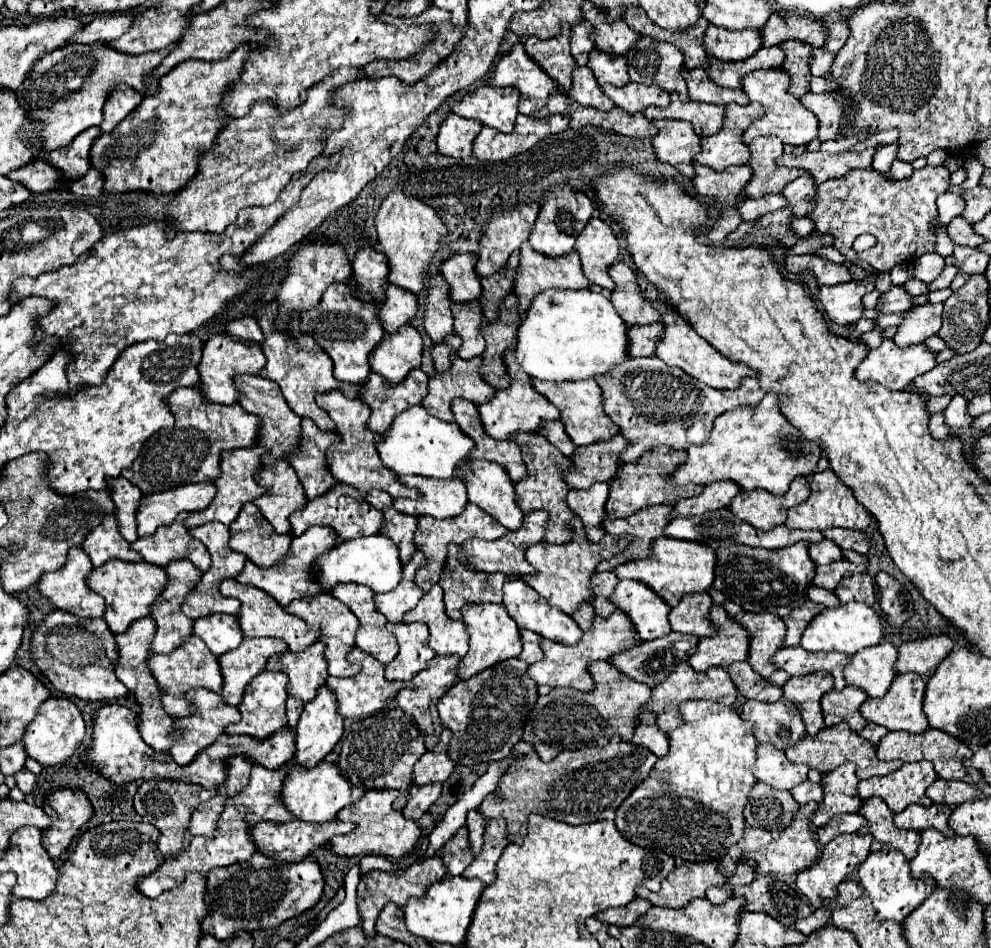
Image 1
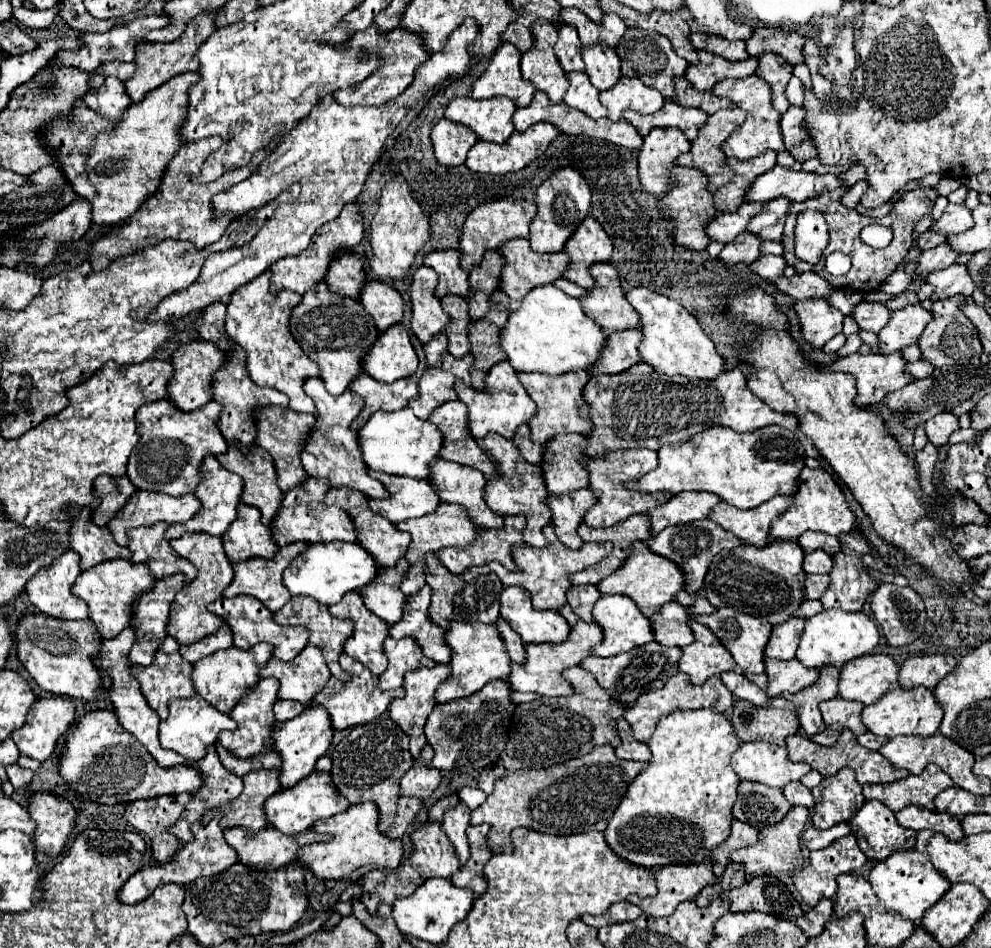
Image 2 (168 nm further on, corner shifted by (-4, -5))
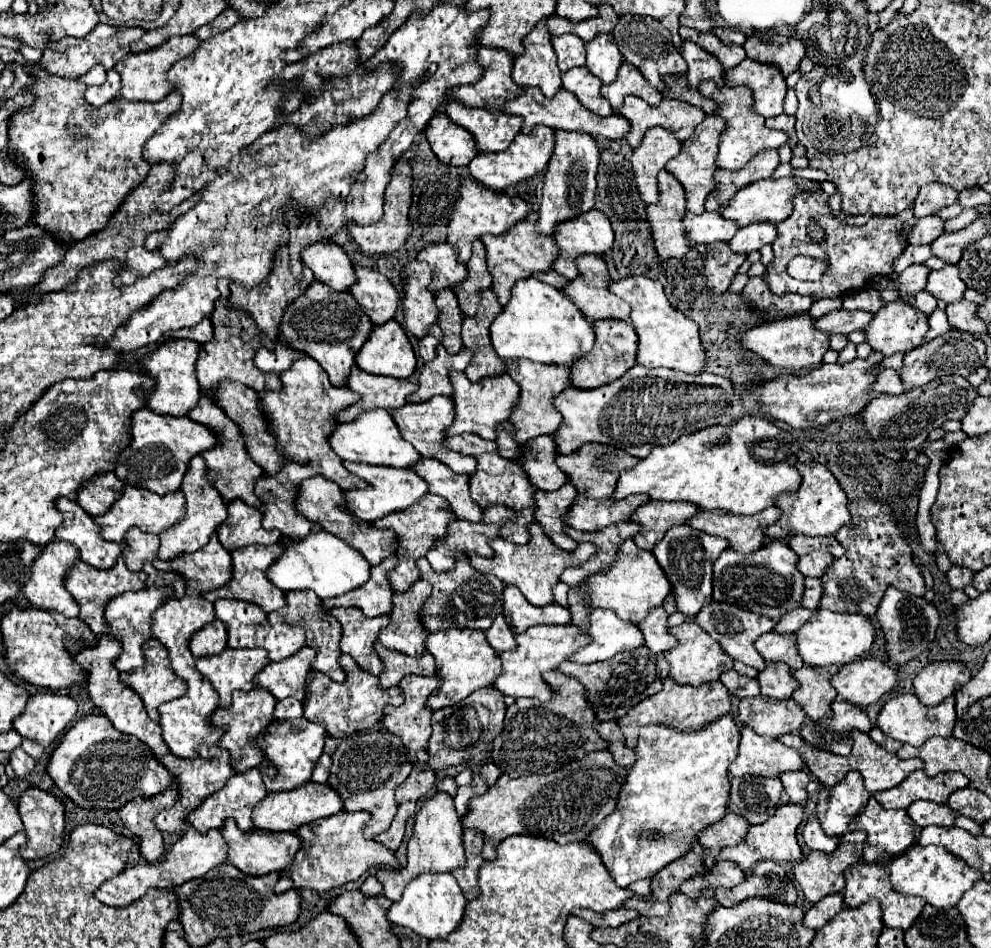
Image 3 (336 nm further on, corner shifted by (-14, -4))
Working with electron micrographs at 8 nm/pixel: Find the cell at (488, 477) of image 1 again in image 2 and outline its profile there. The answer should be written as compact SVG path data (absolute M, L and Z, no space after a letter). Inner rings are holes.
M435 458L433 462L429 462L429 482L435 488L437 496L441 498L441 502L455 502L461 504L467 510L467 516L473 524L477 524L479 528L501 528L503 518L499 514L495 514L493 510L485 508L485 500L483 500L483 486L485 486L485 476L479 470L473 470L469 466L461 466L461 464L453 464L453 462L445 462Z

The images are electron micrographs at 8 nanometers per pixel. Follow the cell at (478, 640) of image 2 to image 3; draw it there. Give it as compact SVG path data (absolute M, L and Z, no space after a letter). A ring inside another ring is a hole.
M451 629L451 631L439 631L431 633L427 639L427 651L437 661L437 677L441 679L435 693L431 693L427 705L431 709L443 709L461 703L467 695L481 687L489 687L495 677L499 677L499 671L503 669L499 665L499 651L491 649L487 645L487 637L483 631L475 629Z

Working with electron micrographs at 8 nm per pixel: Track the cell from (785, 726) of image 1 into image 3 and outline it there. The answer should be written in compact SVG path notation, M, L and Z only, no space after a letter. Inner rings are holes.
M749 697L739 703L739 721L755 729L755 733L777 739L785 733L795 733L803 725L805 713L793 699L777 701L769 697Z

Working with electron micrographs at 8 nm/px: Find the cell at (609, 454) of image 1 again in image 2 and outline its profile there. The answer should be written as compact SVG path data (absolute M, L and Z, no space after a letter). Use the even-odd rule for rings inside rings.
M557 434L551 442L545 444L545 454L543 454L545 458L543 458L543 462L539 466L543 470L545 486L547 486L547 490L551 494L569 494L573 490L589 486L585 468L579 464L579 460L583 458L579 446L583 442L585 442L585 436L581 436L581 434Z

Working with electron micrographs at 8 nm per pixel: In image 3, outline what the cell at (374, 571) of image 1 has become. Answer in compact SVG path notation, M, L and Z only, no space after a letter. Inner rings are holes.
M323 531L311 533L299 543L291 541L289 537L283 537L283 543L287 545L287 551L267 571L267 577L273 581L273 585L277 585L283 591L311 589L325 601L325 599L339 597L347 591L353 591L369 581L371 565L365 561L365 557L357 549L353 549L351 545L347 545L345 541L341 541L331 533L323 533Z

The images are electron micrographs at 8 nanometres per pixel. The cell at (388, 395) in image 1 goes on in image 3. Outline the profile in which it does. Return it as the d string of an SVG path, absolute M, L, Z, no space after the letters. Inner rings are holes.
M353 367L347 377L347 387L361 395L359 403L351 405L349 409L343 409L337 415L337 421L351 423L359 417L363 411L373 409L397 409L407 403L407 395L415 393L417 383L411 383L407 379L395 379L395 377L381 377L363 373L363 369Z

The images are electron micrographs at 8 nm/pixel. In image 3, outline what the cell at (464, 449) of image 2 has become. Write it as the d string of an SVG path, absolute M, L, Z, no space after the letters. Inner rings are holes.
M431 397L425 403L407 403L399 409L391 409L391 415L395 419L395 423L399 425L403 437L407 437L407 441L411 441L411 445L421 453L421 457L435 457L441 463L445 463L449 469L453 469L455 473L475 473L477 469L477 461L475 457L465 457L461 453L455 453L453 449L447 449L443 445L445 441L445 431L447 427L451 427L451 421L455 419L455 403L451 397Z

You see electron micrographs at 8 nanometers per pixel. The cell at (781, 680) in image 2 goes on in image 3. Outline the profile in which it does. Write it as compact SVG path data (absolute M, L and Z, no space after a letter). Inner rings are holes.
M767 661L767 667L759 673L761 695L771 699L789 699L791 693L799 687L799 681L793 679L791 671L783 663Z

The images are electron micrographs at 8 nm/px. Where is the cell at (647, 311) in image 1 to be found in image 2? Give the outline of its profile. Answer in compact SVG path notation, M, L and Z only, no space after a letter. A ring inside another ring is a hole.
M595 262L589 266L589 272L595 278L595 286L587 296L579 298L583 312L607 332L639 328L637 310L625 302L617 270L607 262Z

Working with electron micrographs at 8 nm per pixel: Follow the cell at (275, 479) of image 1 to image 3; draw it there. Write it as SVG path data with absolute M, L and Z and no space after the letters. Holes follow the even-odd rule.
M201 397L199 399L199 405L189 411L189 415L193 421L197 423L203 423L203 425L209 425L219 443L215 445L215 449L209 449L205 453L201 453L201 457L205 459L207 467L209 467L209 473L207 473L207 479L211 481L213 487L217 487L217 491L221 493L221 497L229 503L229 501L235 501L235 499L241 499L245 501L247 505L253 505L255 509L263 509L263 501L259 501L259 497L255 497L255 481L259 477L263 477L263 469L259 465L255 465L255 461L251 461L251 455L247 453L245 445L243 445L243 433L239 433L239 427L223 413L223 409L219 409L217 405L213 405L211 401L207 401L207 397Z

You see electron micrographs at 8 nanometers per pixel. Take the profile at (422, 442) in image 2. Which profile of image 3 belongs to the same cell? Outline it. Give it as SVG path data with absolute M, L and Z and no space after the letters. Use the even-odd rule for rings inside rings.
M385 409L361 413L359 419L355 419L353 423L339 423L335 427L335 433L331 433L331 447L345 461L383 465L383 467L395 467L395 469L411 469L421 459L419 451L401 437L399 427L395 425L391 413Z

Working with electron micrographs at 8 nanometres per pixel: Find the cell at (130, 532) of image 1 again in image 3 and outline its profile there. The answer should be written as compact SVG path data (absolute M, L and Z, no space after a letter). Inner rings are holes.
M111 471L103 473L79 489L77 503L93 517L99 517L107 513L111 505L123 495L123 487L125 483L119 481L119 477L115 477Z

